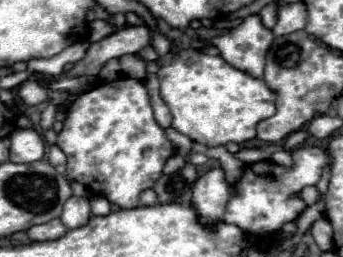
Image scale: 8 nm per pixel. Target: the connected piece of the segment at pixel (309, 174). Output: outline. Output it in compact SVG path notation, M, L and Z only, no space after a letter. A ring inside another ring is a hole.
M296 148L292 152L294 166L288 170L274 162L256 162L246 166L240 182L236 184L236 196L228 200L224 222L236 224L262 240L266 234L278 234L284 222L292 222L300 216L306 204L296 198L304 186L314 186L320 180L320 174L326 164L326 152L320 148Z

